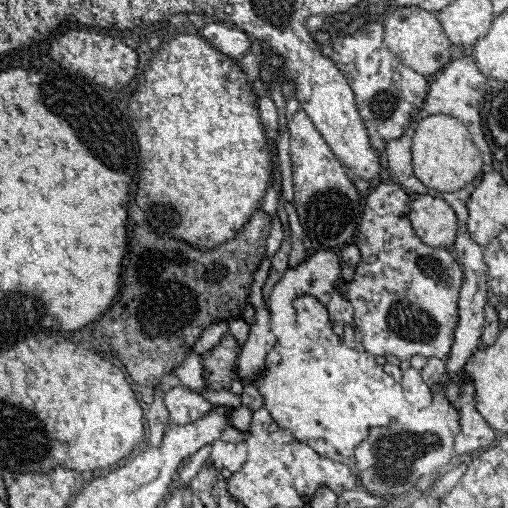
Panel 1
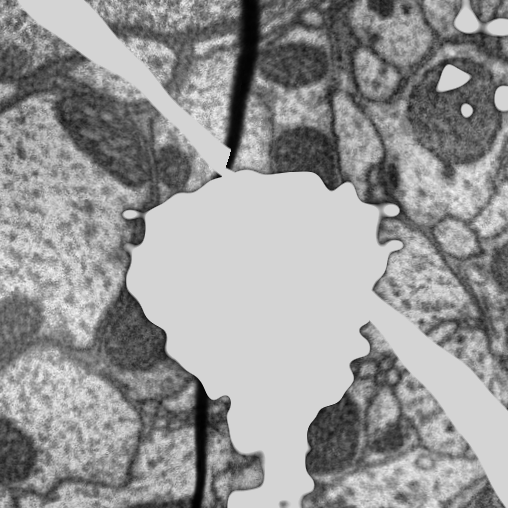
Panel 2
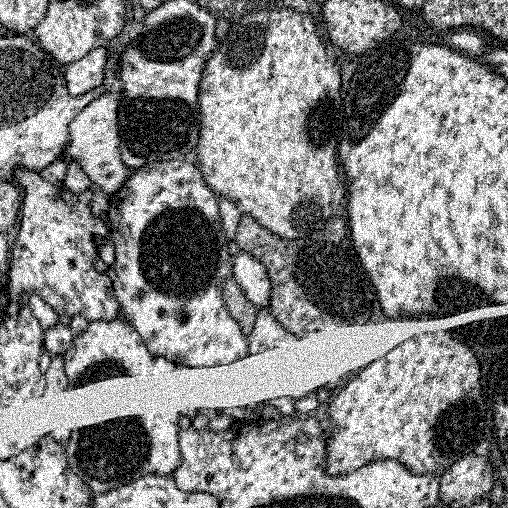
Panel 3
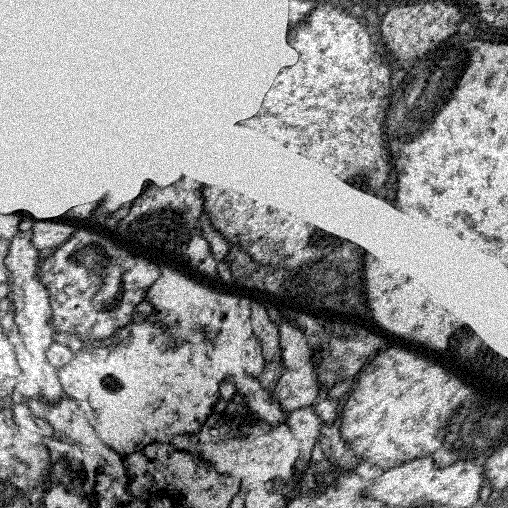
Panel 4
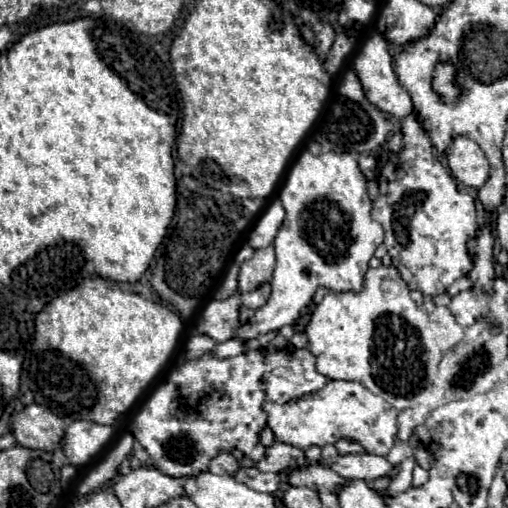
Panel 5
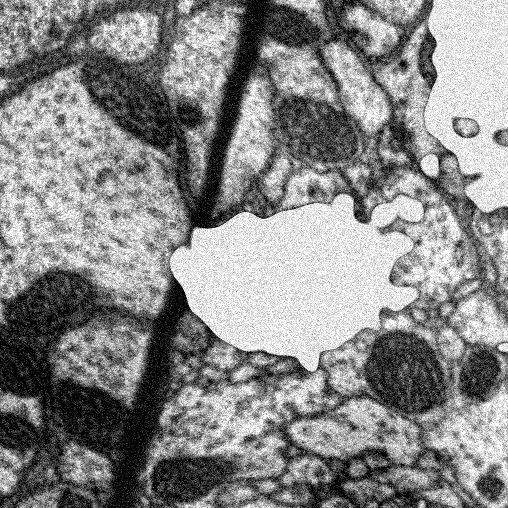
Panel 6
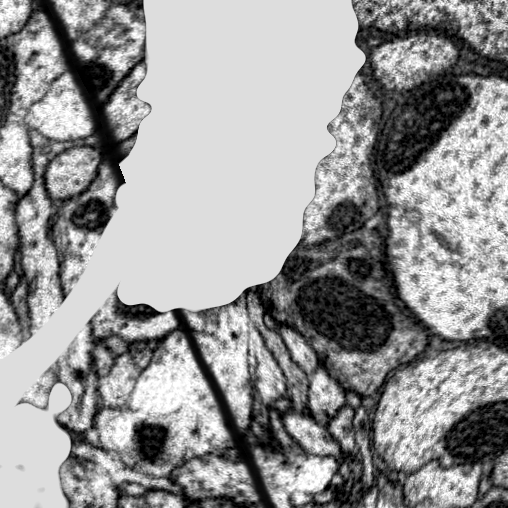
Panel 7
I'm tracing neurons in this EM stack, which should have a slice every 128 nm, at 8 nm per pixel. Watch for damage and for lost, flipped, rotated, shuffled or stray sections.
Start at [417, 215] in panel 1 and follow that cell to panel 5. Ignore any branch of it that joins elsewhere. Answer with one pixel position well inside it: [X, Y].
[467, 162]

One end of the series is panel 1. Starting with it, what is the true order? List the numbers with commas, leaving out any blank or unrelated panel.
1, 7, 4, 5, 6, 2, 3

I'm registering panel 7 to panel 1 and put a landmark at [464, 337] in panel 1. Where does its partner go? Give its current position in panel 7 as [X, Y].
[43, 298]

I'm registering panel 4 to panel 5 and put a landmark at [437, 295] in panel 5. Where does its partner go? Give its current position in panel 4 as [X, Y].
[81, 347]

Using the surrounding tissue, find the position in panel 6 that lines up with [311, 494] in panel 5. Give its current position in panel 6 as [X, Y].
[339, 501]

